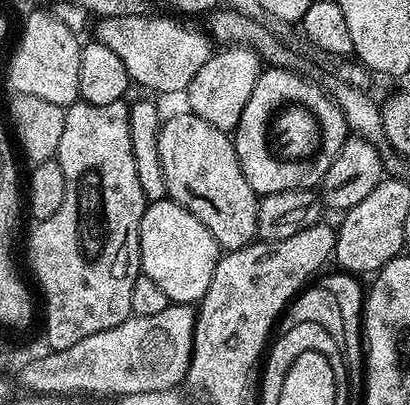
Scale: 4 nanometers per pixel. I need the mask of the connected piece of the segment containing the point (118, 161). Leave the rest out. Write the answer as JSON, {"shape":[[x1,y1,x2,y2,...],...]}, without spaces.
{"shape":[[126,99,108,102,106,106,93,106,76,102,66,105,65,130,61,130,61,146,57,159,61,166,61,174,65,174,65,199,62,200,57,214,48,220,40,220,31,232,31,268,39,279,39,288,47,299,47,345,51,350,65,350,65,346,73,346,73,342,81,342,81,338,89,338,89,334,101,334,101,330,109,330,131,315,131,298,133,282,141,274,139,266,139,227,148,200,143,197,141,182,137,182,137,162,133,162,133,142,129,138,129,114,131,109]]}

